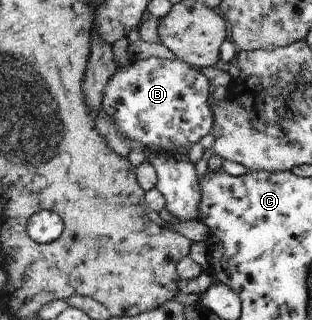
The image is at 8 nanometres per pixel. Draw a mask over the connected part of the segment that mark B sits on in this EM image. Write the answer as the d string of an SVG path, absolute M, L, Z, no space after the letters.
M150 57L130 61L127 68L114 73L109 84L105 86L104 100L101 104L101 108L117 122L124 136L131 138L134 143L141 142L147 153L161 153L190 146L211 132L214 116L208 102L210 82L200 72L196 72L194 67L180 59Z

